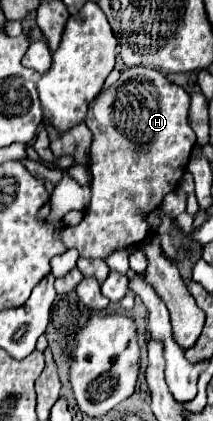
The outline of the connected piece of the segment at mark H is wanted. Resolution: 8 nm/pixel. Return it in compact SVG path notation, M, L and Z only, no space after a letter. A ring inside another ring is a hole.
M144 66L122 70L118 82L96 96L92 108L88 110L86 126L94 136L88 162L88 170L92 174L92 202L86 208L84 220L72 228L62 226L58 236L66 248L76 248L80 256L104 260L114 250L139 245L152 234L152 226L146 220L148 212L158 210L164 196L178 190L188 156L196 144L196 134L188 126L188 94L156 70L146 74Z

